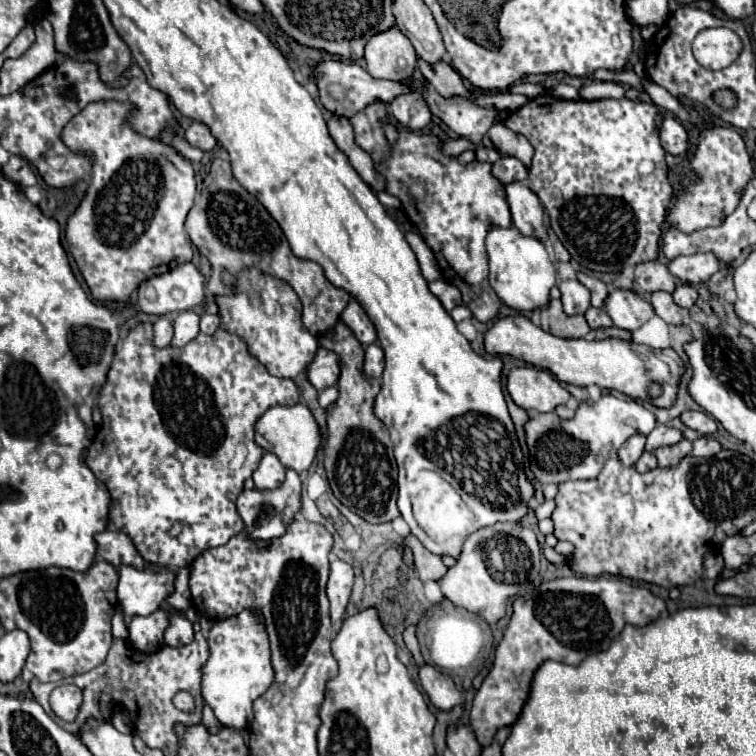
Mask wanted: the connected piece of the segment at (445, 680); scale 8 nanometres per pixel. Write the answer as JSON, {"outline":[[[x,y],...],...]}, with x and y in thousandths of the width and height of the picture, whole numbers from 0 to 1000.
{"outline":[[[557,880],[554,882],[554,901],[560,906],[560,911],[565,914],[570,930],[578,938],[597,938],[599,933],[610,930],[610,917],[604,914],[599,898],[594,893],[589,893],[586,888],[575,885],[573,880]]]}

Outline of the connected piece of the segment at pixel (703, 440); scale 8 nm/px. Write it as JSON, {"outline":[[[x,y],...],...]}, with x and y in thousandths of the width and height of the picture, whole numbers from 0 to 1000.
{"outline":[[[933,575],[933,578],[925,578],[922,583],[917,583],[914,602],[919,602],[919,604],[940,604],[940,602],[946,602],[951,597],[954,597],[954,586],[946,578]]]}

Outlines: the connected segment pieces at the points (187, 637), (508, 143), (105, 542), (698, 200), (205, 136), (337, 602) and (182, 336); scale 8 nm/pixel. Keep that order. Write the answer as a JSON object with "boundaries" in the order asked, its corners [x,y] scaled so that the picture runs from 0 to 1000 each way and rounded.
{"boundaries":[[[[216,800],[216,806],[224,808],[224,827],[218,832],[218,851],[226,856],[237,856],[237,853],[247,853],[255,845],[255,829],[247,821],[247,816],[242,811],[234,811],[224,803]]],[[[655,163],[655,165],[644,173],[644,179],[649,181],[652,192],[655,192],[665,205],[679,205],[679,208],[684,208],[687,213],[692,213],[697,221],[702,218],[705,194],[702,194],[702,189],[700,189],[692,179],[671,171],[665,163]]],[[[142,700],[136,705],[128,705],[126,716],[128,716],[128,734],[142,745],[147,745],[149,750],[157,750],[160,745],[165,745],[179,753],[189,753],[194,747],[194,742],[179,729],[179,721],[173,718],[173,713],[160,702]]],[[[935,168],[927,173],[925,192],[917,202],[911,224],[925,231],[925,239],[911,245],[909,258],[893,263],[893,271],[882,284],[882,292],[898,300],[903,308],[956,295],[956,290],[978,271],[978,258],[983,255],[988,239],[999,231],[983,184],[967,168]]],[[[253,163],[250,171],[245,173],[245,184],[253,194],[261,194],[266,200],[279,200],[287,192],[287,187],[279,179],[276,168],[269,165],[269,163]]],[[[440,739],[438,742],[438,761],[435,761],[435,771],[433,771],[433,790],[438,795],[438,819],[440,821],[454,819],[456,803],[462,798],[464,776],[467,776],[464,747],[451,739]]],[[[242,411],[229,425],[229,459],[242,459],[263,443],[263,417],[258,411]]]]}

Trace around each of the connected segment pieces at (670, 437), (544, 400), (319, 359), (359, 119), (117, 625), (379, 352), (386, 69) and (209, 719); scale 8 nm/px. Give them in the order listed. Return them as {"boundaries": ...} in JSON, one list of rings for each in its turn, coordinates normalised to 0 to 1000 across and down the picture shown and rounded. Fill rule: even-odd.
{"boundaries":[[[[874,562],[874,565],[866,565],[858,575],[856,575],[856,597],[866,594],[866,591],[877,591],[877,589],[893,589],[903,581],[903,573],[893,565],[882,565],[882,562]]],[[[679,485],[671,493],[671,517],[687,538],[713,546],[731,544],[731,536],[745,536],[755,525],[726,491],[708,485]]],[[[422,459],[403,493],[406,493],[409,507],[419,517],[433,515],[433,512],[443,509],[443,501],[448,501],[448,475],[443,475],[443,470],[438,470],[438,464]]],[[[507,134],[485,139],[462,160],[470,173],[470,189],[491,205],[496,224],[509,234],[509,253],[530,266],[536,287],[552,300],[565,327],[581,335],[589,372],[607,380],[612,403],[623,406],[628,422],[652,422],[660,414],[663,398],[644,372],[642,311],[649,295],[660,300],[676,300],[679,295],[671,261],[665,258],[665,242],[652,234],[649,216],[626,213],[610,218],[602,208],[586,205],[581,181],[544,171],[528,171],[525,187],[515,189],[507,173],[507,163],[515,160],[515,147]]],[[[155,803],[152,813],[149,813],[149,843],[168,845],[168,827],[165,827],[165,816],[163,816],[163,806],[160,803]]],[[[493,454],[483,462],[483,480],[480,480],[480,491],[483,496],[488,499],[496,499],[496,501],[504,501],[504,493],[507,493],[507,462]]],[[[525,33],[512,41],[496,44],[483,60],[483,83],[485,94],[496,104],[517,104],[517,107],[541,107],[552,73],[544,62],[544,54],[528,41]],[[528,83],[538,83],[530,89]]],[[[271,933],[269,935],[269,959],[274,962],[274,967],[276,970],[290,970],[292,967],[292,959],[290,959],[290,954],[284,951],[284,946],[282,946],[282,940],[279,940],[279,935],[276,933]]]]}

